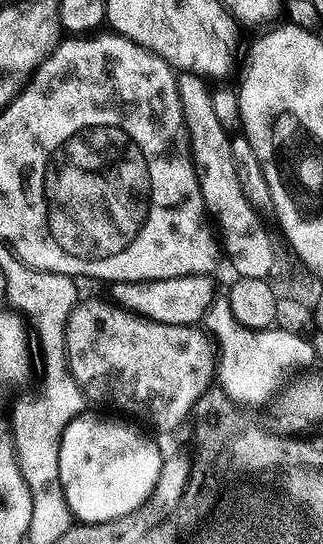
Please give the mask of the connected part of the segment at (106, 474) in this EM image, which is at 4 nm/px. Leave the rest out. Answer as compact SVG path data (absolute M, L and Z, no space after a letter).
M91 413L79 415L66 425L60 438L58 473L64 490L64 500L72 510L73 516L83 524L107 523L111 519L122 518L124 514L140 507L149 492L154 489L159 469L162 467L159 442L155 443L154 440L147 439L139 431L141 430L139 426L120 417L112 418L116 419L107 419L104 415L91 415Z

